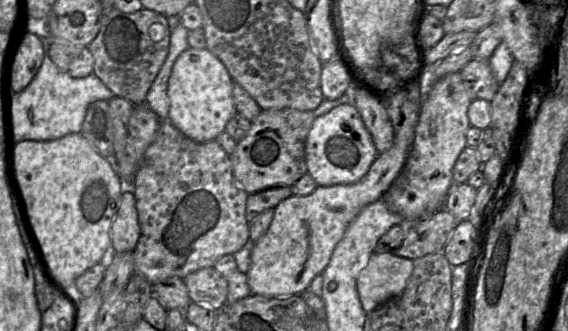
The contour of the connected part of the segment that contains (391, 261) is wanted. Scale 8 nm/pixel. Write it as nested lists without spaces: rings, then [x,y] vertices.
[[[373,252],[356,280],[363,310],[372,312],[387,300],[399,296],[412,272],[412,260],[391,253]]]

